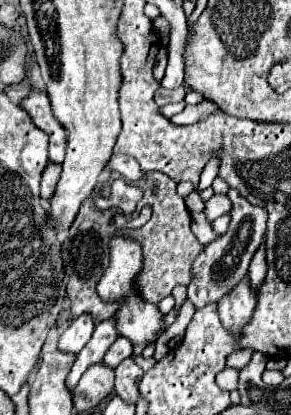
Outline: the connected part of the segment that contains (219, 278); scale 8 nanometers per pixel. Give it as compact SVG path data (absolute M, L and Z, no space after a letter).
M230 189L228 197L234 203L234 209L230 213L232 223L230 223L228 231L214 243L206 245L204 251L194 261L194 269L192 269L194 279L188 285L188 299L194 303L196 309L206 307L208 303L218 303L220 297L226 295L246 275L250 259L254 257L254 253L266 233L266 221L268 221L266 213L268 211L264 211L264 207L256 207L256 205L248 203L236 189Z

